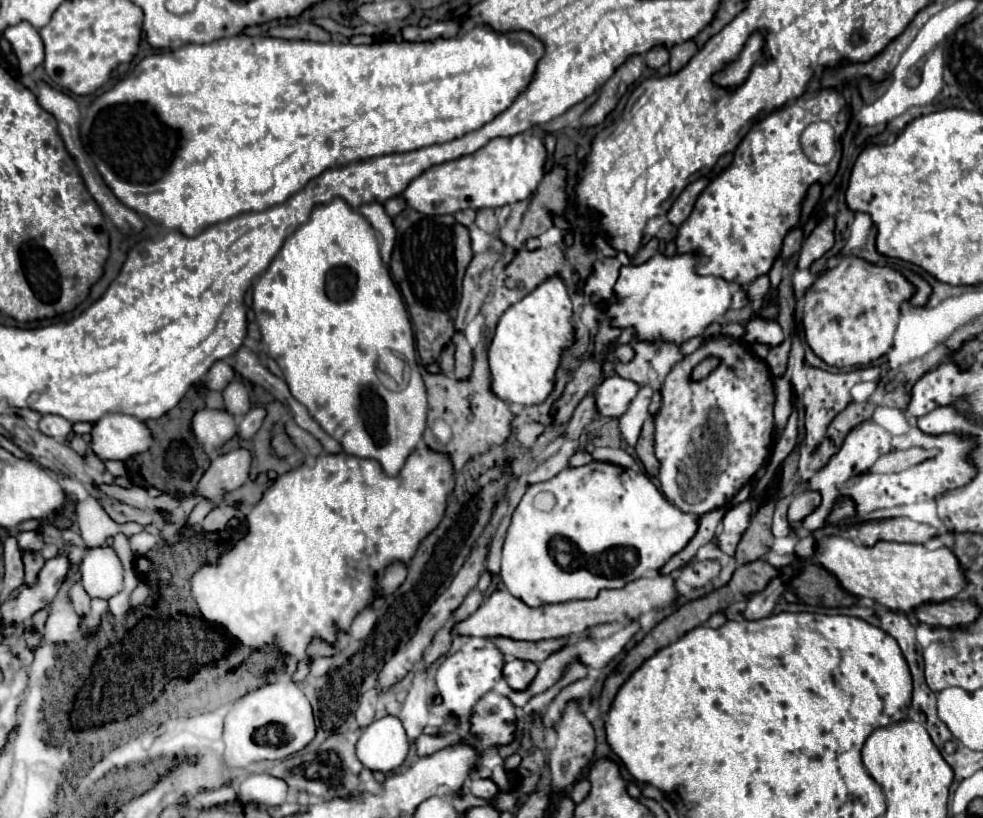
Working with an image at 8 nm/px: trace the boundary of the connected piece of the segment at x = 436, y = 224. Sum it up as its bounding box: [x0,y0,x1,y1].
[389,210,473,366]

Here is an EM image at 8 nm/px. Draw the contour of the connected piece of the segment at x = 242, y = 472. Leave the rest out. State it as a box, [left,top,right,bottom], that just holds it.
[197,448,251,498]

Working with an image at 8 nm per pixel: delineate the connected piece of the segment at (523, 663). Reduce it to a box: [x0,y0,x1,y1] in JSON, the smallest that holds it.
[503,660,537,690]

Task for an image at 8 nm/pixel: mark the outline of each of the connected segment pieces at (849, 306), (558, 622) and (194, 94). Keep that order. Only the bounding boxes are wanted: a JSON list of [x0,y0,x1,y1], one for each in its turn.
[[803,258,917,368],[453,576,677,640],[79,26,545,236]]

